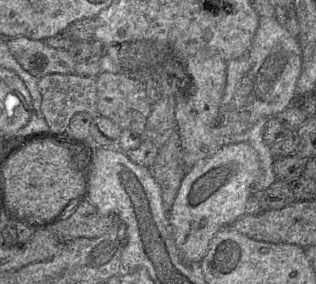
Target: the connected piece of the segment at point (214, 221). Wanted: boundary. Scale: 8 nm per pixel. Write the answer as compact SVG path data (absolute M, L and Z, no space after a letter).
M246 142L223 145L213 155L204 158L187 169L176 198L168 211L173 227L175 243L183 257L190 262L201 262L213 236L223 227L232 225L246 214L246 202L255 190L260 175L260 162L256 150Z

